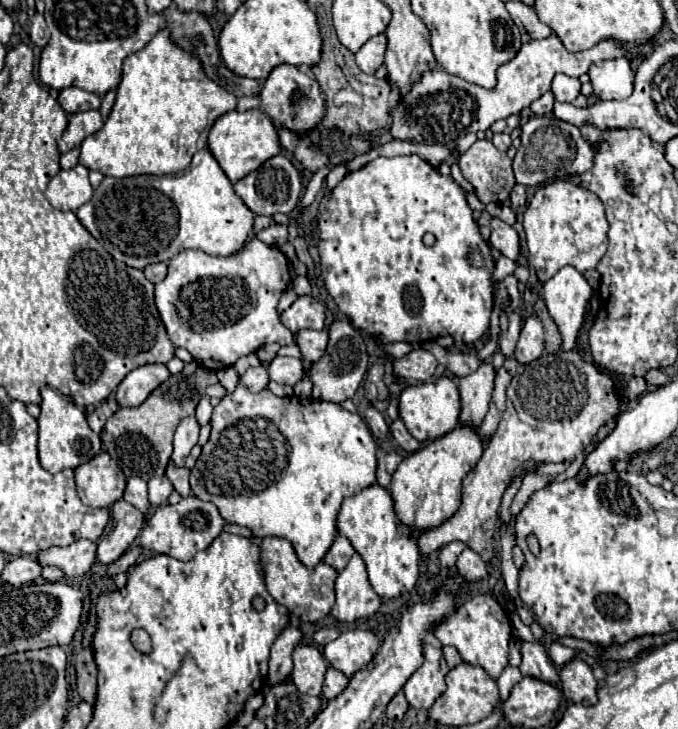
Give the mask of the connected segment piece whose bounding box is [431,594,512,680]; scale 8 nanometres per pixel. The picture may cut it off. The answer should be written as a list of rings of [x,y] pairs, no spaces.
[[[479,594],[465,600],[453,614],[443,618],[433,626],[431,634],[441,644],[451,644],[459,650],[461,658],[471,664],[479,664],[493,680],[501,676],[505,666],[509,664],[509,643],[512,639],[512,626],[509,615],[502,609],[495,598]]]

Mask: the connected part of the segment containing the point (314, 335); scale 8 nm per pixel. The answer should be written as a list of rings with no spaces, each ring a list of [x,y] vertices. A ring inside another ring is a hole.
[[[299,330],[295,334],[295,342],[303,354],[303,360],[309,360],[309,362],[317,362],[323,356],[323,352],[327,348],[327,340],[329,340],[327,330],[321,330],[321,332]]]

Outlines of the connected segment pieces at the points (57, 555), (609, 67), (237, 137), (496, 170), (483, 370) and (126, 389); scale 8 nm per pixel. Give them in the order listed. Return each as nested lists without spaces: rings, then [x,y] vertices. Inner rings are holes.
[[[77,540],[65,548],[55,546],[43,552],[37,552],[37,562],[41,566],[53,564],[65,572],[65,576],[83,576],[95,566],[95,548],[97,544],[91,540]]]
[[[627,58],[595,62],[589,76],[593,94],[599,100],[623,100],[633,92],[633,70]]]
[[[253,108],[247,112],[227,112],[223,114],[211,128],[209,132],[209,144],[207,144],[209,152],[213,154],[213,158],[219,162],[219,166],[223,168],[223,172],[227,174],[227,178],[235,184],[237,180],[245,178],[249,172],[257,170],[265,160],[277,156],[281,152],[279,146],[279,138],[277,138],[277,130],[271,122],[271,118]]]
[[[485,138],[477,140],[467,152],[459,154],[457,164],[463,176],[475,186],[477,198],[483,204],[509,198],[509,192],[515,186],[511,160],[505,152],[499,152],[493,142]]]
[[[483,362],[477,372],[459,380],[459,392],[461,392],[459,424],[461,426],[471,426],[475,430],[481,426],[489,410],[493,380],[495,380],[495,370],[489,362]]]
[[[145,364],[129,372],[123,382],[117,388],[117,404],[119,406],[139,406],[145,402],[145,398],[169,378],[169,370],[165,364]]]

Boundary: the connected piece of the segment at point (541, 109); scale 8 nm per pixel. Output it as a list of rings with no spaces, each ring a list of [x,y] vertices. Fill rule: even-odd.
[[[545,92],[543,96],[539,96],[539,100],[535,100],[531,104],[531,110],[533,110],[533,114],[541,114],[541,116],[549,114],[553,110],[553,102],[555,102],[555,96],[551,92]]]

